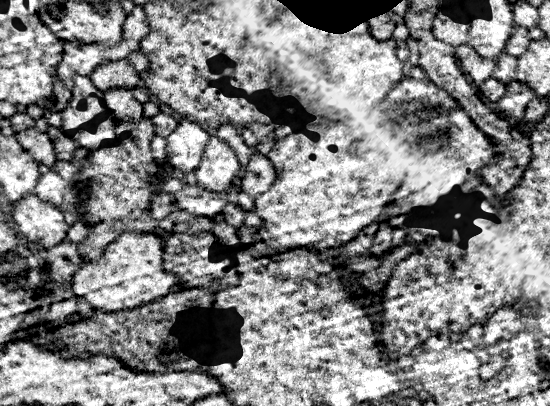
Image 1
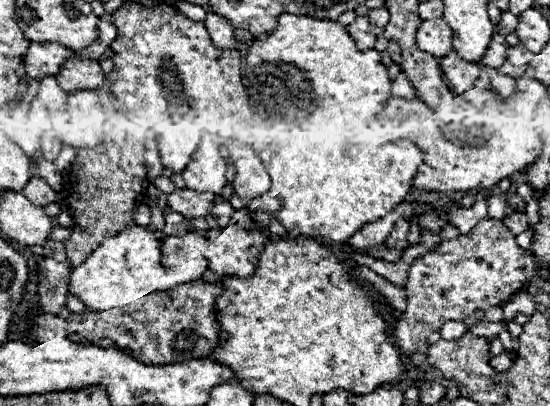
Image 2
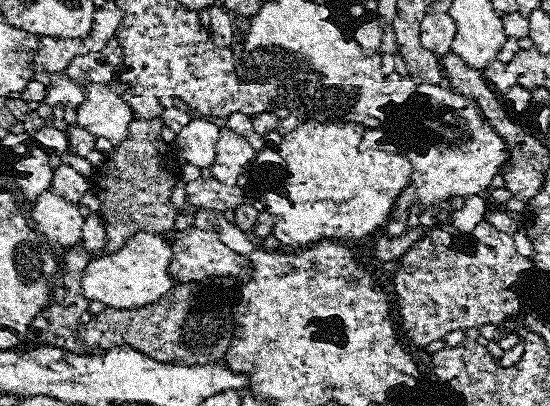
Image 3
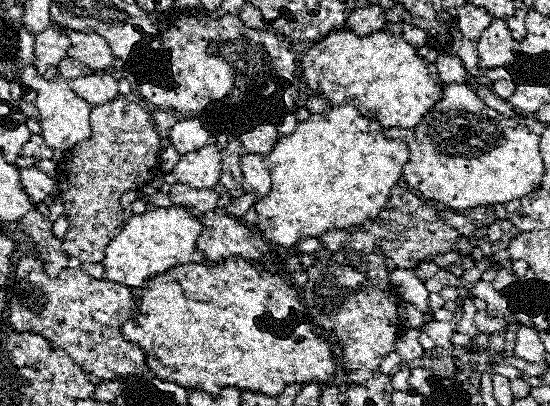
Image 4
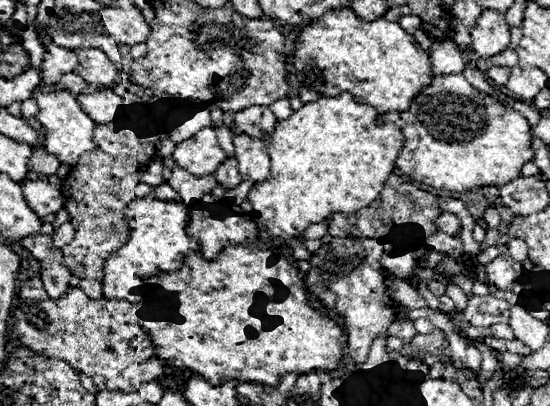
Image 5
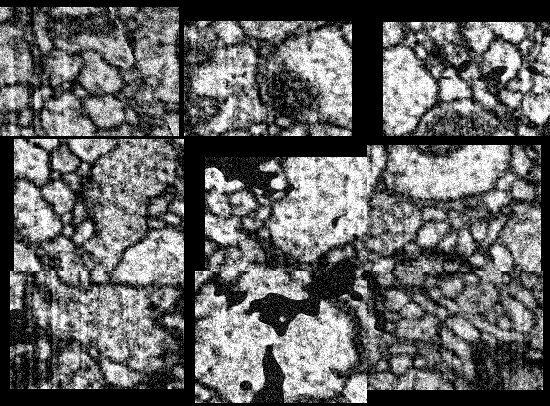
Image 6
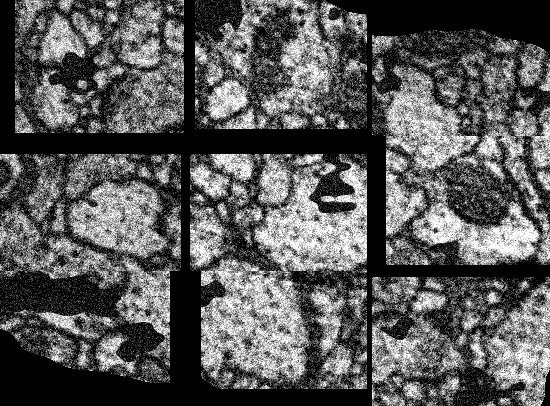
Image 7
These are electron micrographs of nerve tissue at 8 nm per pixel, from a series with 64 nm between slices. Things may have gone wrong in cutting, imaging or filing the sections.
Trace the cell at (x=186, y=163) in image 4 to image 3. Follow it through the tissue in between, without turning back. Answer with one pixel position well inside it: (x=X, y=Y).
(x=235, y=156)

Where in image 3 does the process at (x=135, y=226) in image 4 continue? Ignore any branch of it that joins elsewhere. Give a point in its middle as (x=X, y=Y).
(x=130, y=279)

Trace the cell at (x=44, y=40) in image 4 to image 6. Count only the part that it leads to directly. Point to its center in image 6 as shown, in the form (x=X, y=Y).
(x=61, y=67)

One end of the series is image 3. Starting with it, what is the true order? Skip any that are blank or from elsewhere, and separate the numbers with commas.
3, 1, 2, 7, 6, 5, 4

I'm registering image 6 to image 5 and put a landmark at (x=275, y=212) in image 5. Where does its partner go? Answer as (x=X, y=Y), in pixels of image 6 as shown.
(x=292, y=235)

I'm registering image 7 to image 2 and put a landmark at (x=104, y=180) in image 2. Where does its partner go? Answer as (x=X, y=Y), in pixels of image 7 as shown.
(x=148, y=105)

